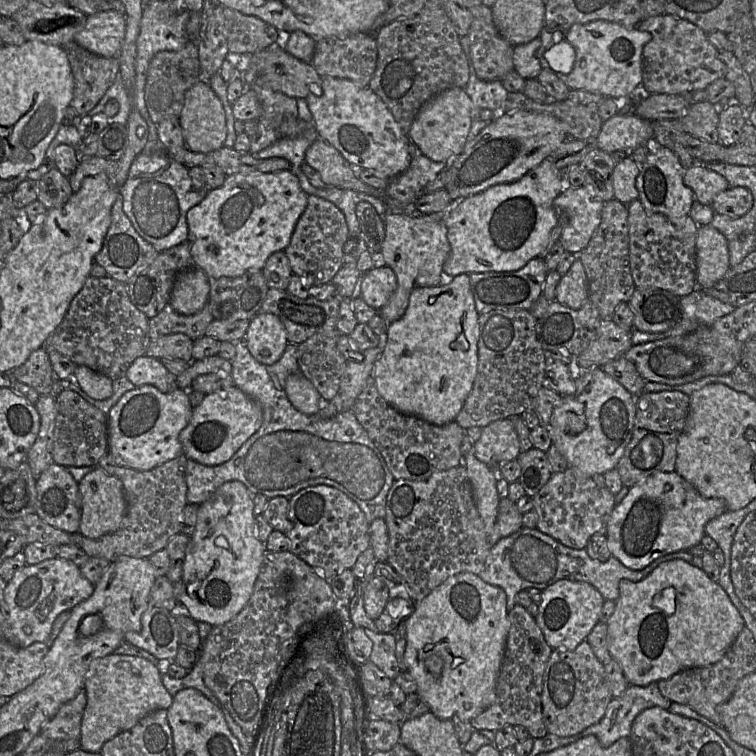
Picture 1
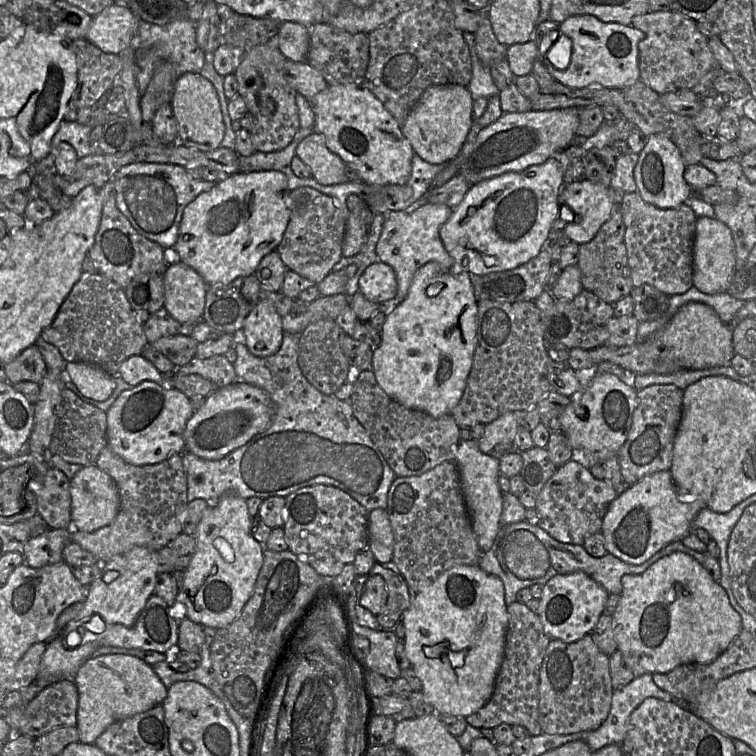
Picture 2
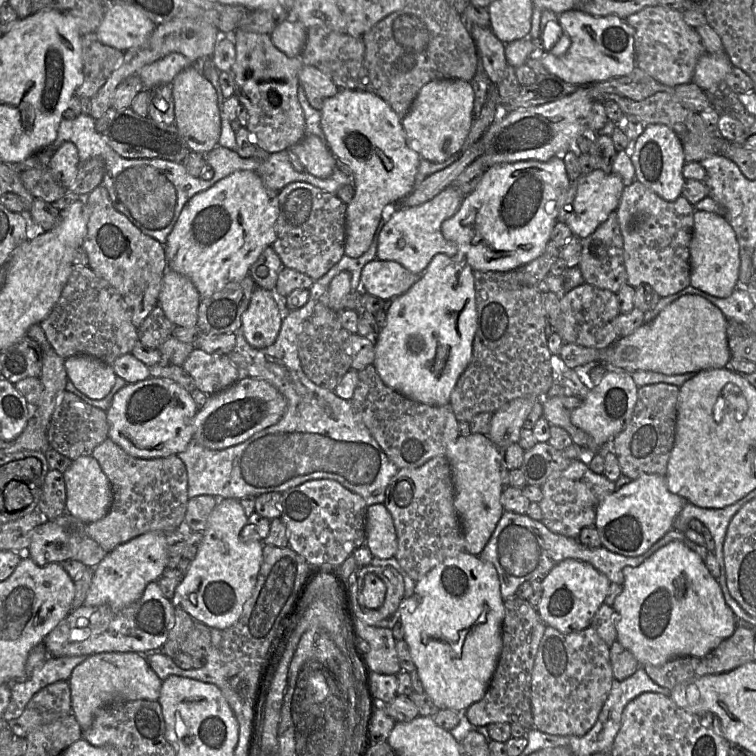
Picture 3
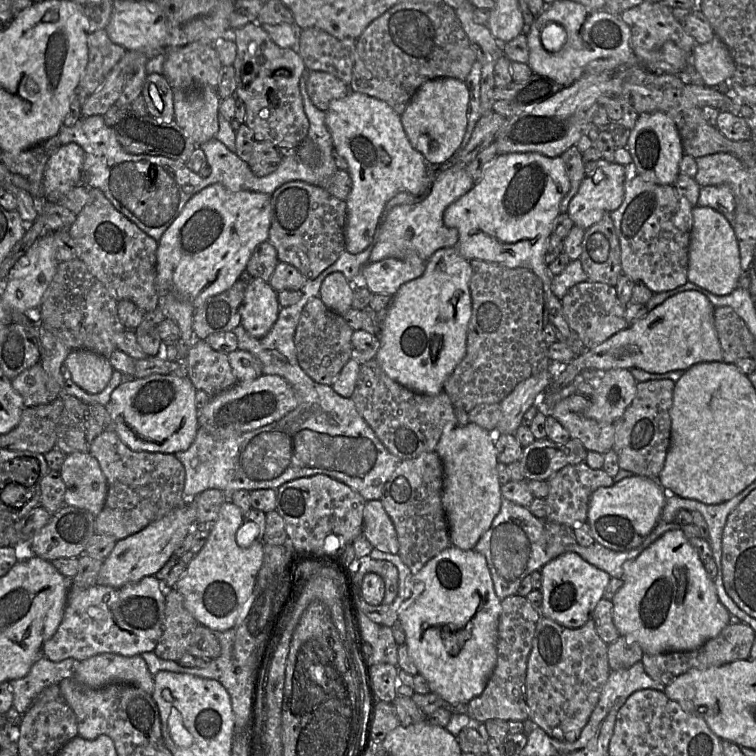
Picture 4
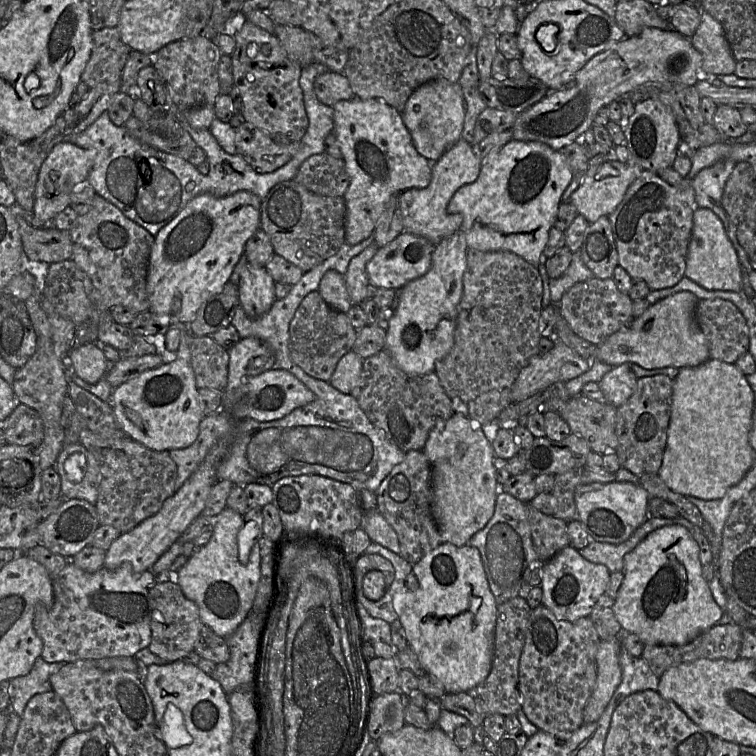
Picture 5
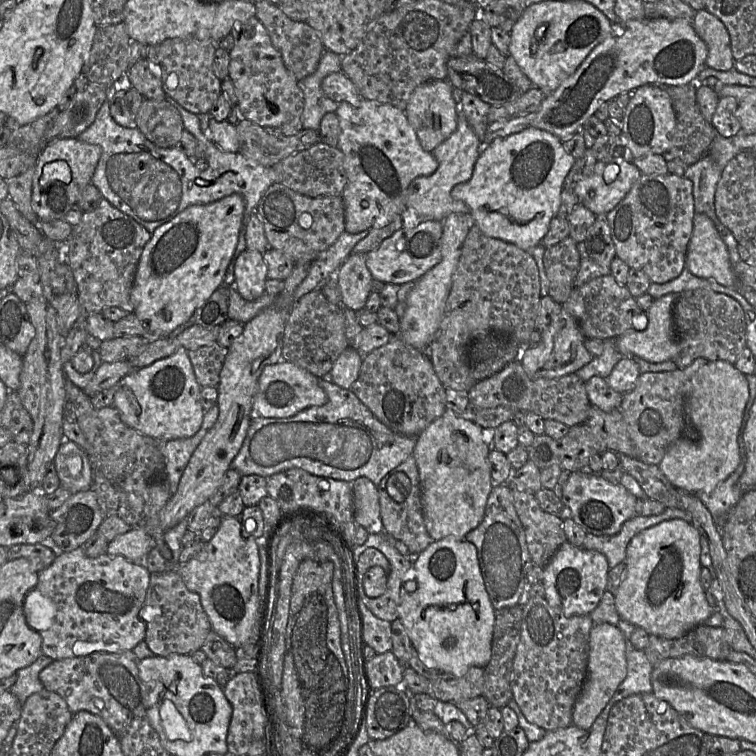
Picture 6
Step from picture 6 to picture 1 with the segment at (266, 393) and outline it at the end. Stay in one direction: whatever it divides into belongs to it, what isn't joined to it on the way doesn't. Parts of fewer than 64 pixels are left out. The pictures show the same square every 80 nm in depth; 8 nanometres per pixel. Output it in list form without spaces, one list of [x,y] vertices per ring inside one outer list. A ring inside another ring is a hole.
[[[237,386],[212,394],[207,394],[203,402],[193,408],[188,425],[179,435],[184,454],[188,459],[207,466],[217,466],[227,462],[260,428],[263,412],[260,405]]]

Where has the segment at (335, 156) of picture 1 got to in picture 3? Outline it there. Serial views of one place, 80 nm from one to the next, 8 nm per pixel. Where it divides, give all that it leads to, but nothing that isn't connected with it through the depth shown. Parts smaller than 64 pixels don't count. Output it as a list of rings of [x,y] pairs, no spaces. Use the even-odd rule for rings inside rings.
[[[306,135],[292,147],[306,172],[318,178],[329,178],[336,167],[336,157],[316,135]]]

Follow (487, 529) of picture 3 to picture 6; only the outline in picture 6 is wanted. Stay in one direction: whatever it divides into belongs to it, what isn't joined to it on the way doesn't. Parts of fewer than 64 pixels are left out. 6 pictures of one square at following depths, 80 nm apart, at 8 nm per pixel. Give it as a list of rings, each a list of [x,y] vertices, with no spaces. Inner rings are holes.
[[[448,409],[416,438],[412,456],[419,473],[424,523],[434,541],[445,537],[465,540],[466,534],[483,520],[487,499],[493,488],[488,461],[489,452],[490,448],[482,439],[482,428]]]

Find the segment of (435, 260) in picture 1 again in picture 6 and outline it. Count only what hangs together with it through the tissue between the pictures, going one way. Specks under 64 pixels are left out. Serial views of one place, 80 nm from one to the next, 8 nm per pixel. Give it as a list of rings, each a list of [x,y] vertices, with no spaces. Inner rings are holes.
[[[459,112],[456,130],[432,152],[438,163],[437,169],[431,175],[420,176],[410,183],[406,194],[408,214],[417,214],[424,220],[441,222],[452,212],[472,216],[470,208],[465,202],[452,198],[451,190],[455,185],[467,182],[471,178],[482,147],[477,135]],[[352,253],[339,268],[336,278],[341,306],[354,311],[364,309],[373,280],[366,265],[366,253]]]

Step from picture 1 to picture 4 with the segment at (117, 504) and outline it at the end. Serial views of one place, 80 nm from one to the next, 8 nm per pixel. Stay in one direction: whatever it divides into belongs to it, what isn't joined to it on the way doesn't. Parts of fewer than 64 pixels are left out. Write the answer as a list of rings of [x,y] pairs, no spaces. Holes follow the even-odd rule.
[[[89,452],[68,454],[59,472],[65,484],[64,505],[84,509],[96,517],[104,507],[108,489],[97,459]]]

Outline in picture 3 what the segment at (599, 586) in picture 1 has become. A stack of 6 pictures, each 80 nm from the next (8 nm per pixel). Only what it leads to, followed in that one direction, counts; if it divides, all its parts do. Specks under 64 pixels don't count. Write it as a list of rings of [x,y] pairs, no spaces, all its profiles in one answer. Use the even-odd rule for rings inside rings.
[[[504,511],[479,557],[495,567],[500,582],[501,597],[505,602],[516,597],[516,591],[522,583],[536,579],[543,580],[558,563],[565,559],[577,559],[589,563],[604,574],[611,583],[622,586],[623,568],[639,566],[647,559],[647,552],[640,556],[628,557],[611,552],[603,546],[589,549],[577,539],[550,531],[542,521],[533,520],[527,514]]]

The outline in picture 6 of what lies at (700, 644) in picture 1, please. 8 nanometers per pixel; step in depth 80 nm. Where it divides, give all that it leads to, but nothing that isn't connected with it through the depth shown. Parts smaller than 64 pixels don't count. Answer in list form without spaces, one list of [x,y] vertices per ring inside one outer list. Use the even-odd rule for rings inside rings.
[[[683,519],[666,520],[635,535],[626,550],[626,575],[618,588],[617,594],[615,595],[616,610],[618,611],[620,618],[630,622],[635,627],[643,628],[649,635],[656,635],[667,639],[680,638],[694,627],[704,624],[715,610],[709,605],[705,596],[705,591],[700,583],[699,576],[702,567],[700,562],[700,553],[700,532],[692,524],[684,521]]]

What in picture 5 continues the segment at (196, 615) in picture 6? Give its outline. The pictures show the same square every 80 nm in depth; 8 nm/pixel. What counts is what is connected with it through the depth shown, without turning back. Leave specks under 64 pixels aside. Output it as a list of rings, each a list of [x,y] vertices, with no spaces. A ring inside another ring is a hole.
[[[166,580],[158,581],[149,590],[152,599],[151,642],[149,650],[158,657],[174,662],[182,659],[194,650],[195,643],[203,628],[197,605],[187,599],[178,583]]]

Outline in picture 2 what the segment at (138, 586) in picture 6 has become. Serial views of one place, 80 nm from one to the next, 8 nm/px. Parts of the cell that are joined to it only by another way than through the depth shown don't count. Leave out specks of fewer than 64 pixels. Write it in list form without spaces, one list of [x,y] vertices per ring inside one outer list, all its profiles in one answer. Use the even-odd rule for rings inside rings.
[[[153,593],[147,600],[144,608],[139,613],[136,622],[132,626],[122,624],[105,624],[104,631],[101,633],[92,633],[92,630],[86,630],[86,623],[91,621],[90,617],[81,620],[71,620],[67,625],[59,631],[59,636],[63,637],[66,645],[66,637],[73,631],[81,631],[83,634],[83,644],[98,643],[99,647],[112,646],[128,649],[153,650],[160,653],[167,652],[171,647],[175,646],[178,641],[179,621],[173,618],[166,602]]]

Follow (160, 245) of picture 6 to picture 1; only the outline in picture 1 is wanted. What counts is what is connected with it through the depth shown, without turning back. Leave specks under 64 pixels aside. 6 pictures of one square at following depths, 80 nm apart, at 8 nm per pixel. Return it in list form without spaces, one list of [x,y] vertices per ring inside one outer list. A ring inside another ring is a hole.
[[[289,170],[272,173],[236,173],[227,176],[222,186],[209,191],[204,199],[197,205],[191,207],[186,214],[188,224],[187,241],[189,243],[189,249],[194,261],[194,266],[201,268],[207,274],[209,279],[217,279],[220,277],[237,277],[248,271],[262,270],[271,254],[277,251],[284,251],[284,249],[289,245],[295,225],[304,212],[307,202],[308,194],[302,190],[298,177]]]

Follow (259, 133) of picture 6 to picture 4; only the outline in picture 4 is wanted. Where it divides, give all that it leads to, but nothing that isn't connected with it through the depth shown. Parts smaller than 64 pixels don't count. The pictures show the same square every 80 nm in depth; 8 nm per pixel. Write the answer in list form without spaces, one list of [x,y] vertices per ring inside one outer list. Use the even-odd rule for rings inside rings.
[[[240,124],[236,131],[236,154],[250,167],[256,176],[265,176],[274,172],[282,159],[277,148],[269,142],[255,139],[254,132]]]

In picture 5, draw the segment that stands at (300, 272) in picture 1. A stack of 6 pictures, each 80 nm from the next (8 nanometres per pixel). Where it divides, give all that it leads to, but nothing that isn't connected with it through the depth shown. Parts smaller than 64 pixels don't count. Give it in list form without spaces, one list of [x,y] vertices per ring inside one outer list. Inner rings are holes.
[[[294,181],[275,185],[262,200],[261,228],[270,238],[274,252],[307,272],[335,255],[345,241],[346,206],[343,197],[321,196]]]

